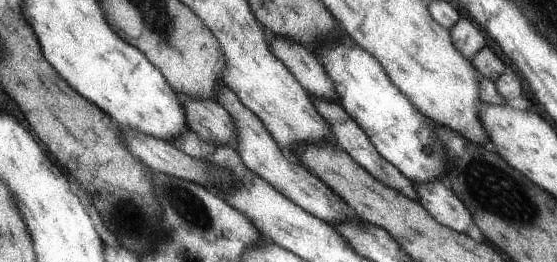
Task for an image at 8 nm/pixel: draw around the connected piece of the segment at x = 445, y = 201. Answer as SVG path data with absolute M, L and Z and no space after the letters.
M439 179L427 183L411 182L417 190L419 204L422 204L439 224L460 233L467 233L469 227L473 226L472 214L445 182Z

